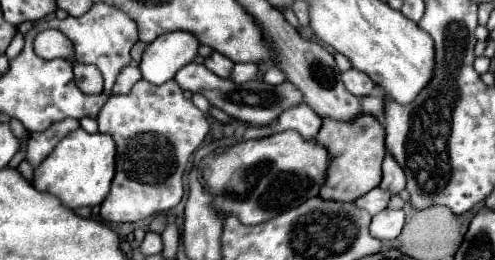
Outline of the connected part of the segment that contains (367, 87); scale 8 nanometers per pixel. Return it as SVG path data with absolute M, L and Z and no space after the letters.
M350 69L346 73L342 73L342 81L346 85L346 89L356 95L356 97L368 97L374 93L374 83L364 75L364 73L358 73L356 69Z

